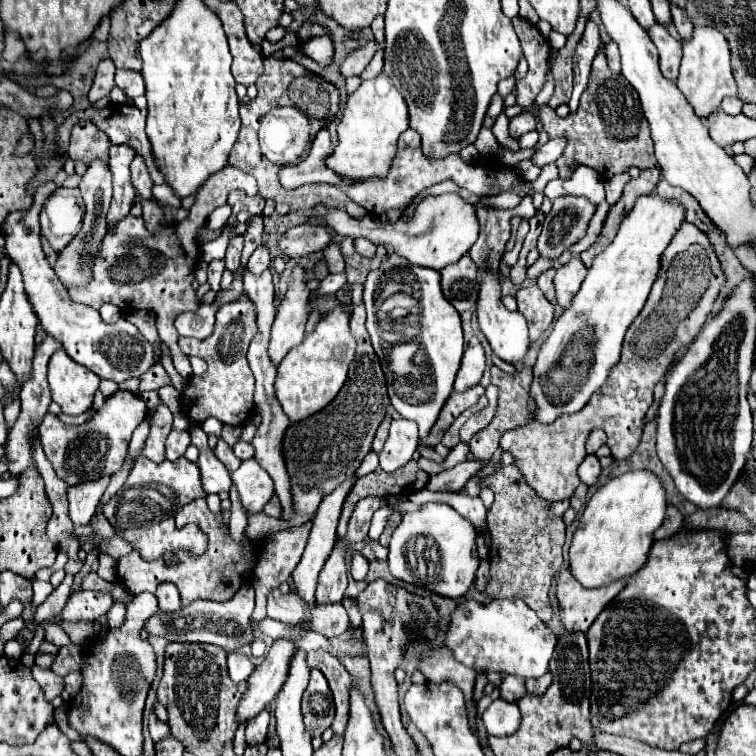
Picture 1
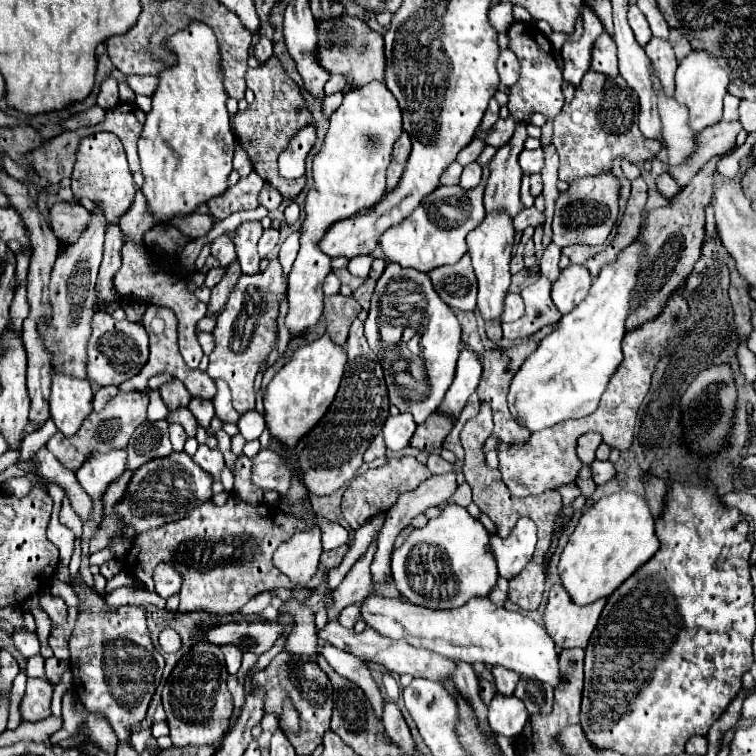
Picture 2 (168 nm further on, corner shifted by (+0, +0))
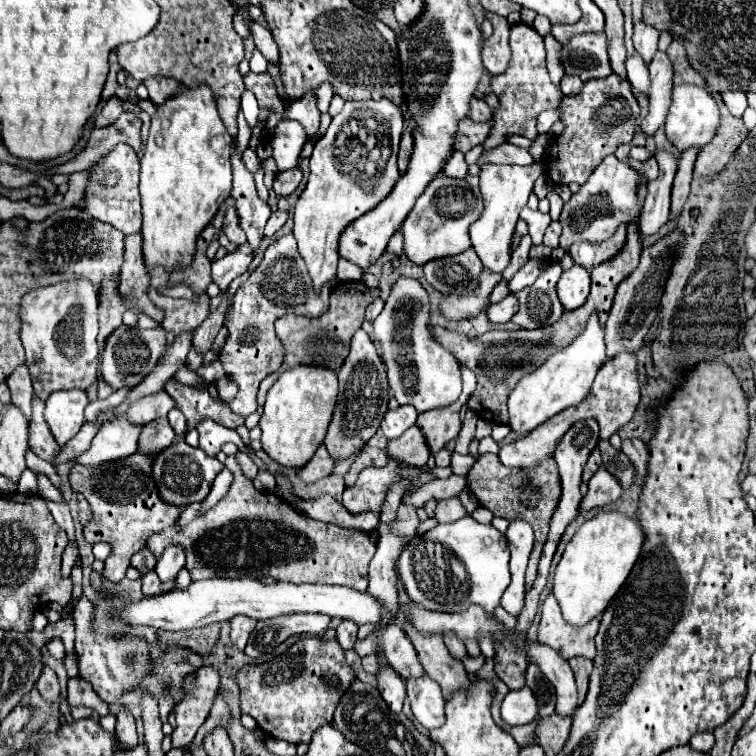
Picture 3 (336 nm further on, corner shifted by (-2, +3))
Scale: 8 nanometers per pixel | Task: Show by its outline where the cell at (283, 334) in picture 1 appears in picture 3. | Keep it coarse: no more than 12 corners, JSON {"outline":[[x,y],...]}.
{"outline":[[348,100],[310,156],[294,238],[316,294],[344,226],[400,178],[404,116]]}

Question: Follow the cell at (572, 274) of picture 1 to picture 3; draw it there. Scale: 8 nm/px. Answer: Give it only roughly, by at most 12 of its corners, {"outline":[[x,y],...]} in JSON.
{"outline":[[572,266],[558,280],[566,310],[580,308],[590,292],[590,272]]}

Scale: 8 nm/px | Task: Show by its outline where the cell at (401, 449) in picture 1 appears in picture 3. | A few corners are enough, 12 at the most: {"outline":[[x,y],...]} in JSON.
{"outline":[[412,406],[388,410],[380,428],[388,440],[416,424]]}

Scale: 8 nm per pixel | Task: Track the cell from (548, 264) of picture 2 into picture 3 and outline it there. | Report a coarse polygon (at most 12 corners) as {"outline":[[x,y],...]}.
{"outline":[[552,222],[544,234],[544,246],[558,248],[560,224]]}

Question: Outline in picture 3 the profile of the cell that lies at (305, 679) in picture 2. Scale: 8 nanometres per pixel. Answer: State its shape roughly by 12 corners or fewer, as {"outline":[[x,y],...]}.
{"outline":[[336,638],[238,672],[240,708],[310,742],[354,672]]}

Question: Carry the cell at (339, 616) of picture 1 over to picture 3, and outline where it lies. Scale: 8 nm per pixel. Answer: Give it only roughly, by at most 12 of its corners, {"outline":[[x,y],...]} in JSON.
{"outline":[[398,624],[374,630],[354,644],[364,658],[380,650],[404,678],[424,676],[408,636]]}

